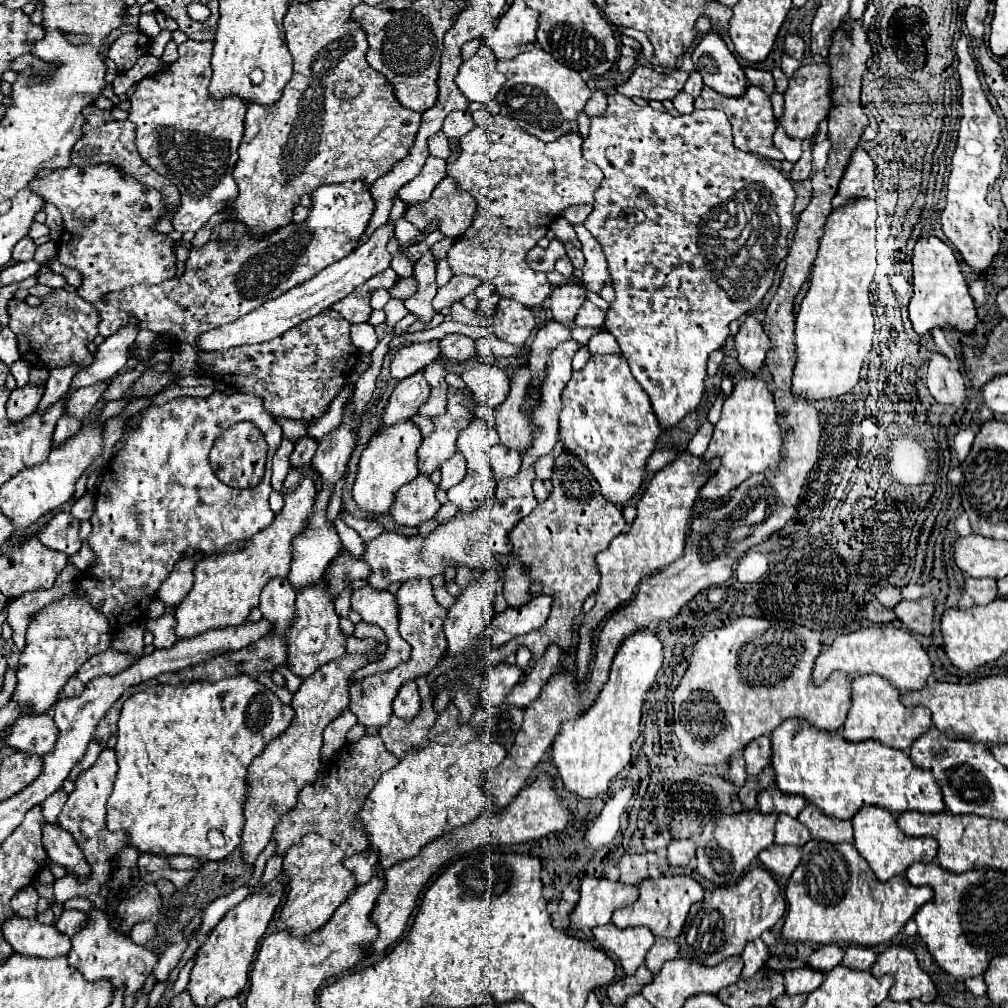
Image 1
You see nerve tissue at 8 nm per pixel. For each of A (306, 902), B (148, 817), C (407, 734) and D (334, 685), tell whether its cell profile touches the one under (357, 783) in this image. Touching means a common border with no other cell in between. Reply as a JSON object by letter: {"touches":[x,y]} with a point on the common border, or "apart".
{"A":{"touches":[320,835]},"B":"apart","C":{"touches":[386,747]},"D":{"touches":[292,806]}}

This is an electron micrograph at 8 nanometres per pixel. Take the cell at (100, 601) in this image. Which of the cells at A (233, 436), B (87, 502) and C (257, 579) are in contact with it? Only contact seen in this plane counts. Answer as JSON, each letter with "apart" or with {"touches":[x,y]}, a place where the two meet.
{"A":{"touches":[265,456]},"B":{"touches":[94,507]},"C":{"touches":[262,529]}}

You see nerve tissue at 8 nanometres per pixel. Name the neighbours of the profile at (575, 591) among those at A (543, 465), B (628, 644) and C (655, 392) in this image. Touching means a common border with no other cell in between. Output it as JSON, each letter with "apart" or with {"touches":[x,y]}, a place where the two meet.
{"A":{"touches":[553,466]},"B":"apart","C":"apart"}

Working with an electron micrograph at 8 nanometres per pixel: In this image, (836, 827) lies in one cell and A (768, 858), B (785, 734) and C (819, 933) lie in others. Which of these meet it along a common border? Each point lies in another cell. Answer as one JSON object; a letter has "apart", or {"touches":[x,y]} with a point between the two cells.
{"A":"apart","B":{"touches":[826,814]},"C":{"touches":[831,841]}}

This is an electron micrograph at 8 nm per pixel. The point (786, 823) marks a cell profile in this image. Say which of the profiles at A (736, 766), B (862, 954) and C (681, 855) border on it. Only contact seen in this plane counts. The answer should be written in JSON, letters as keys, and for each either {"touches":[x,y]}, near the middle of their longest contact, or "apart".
{"A":"apart","B":"apart","C":"apart"}

